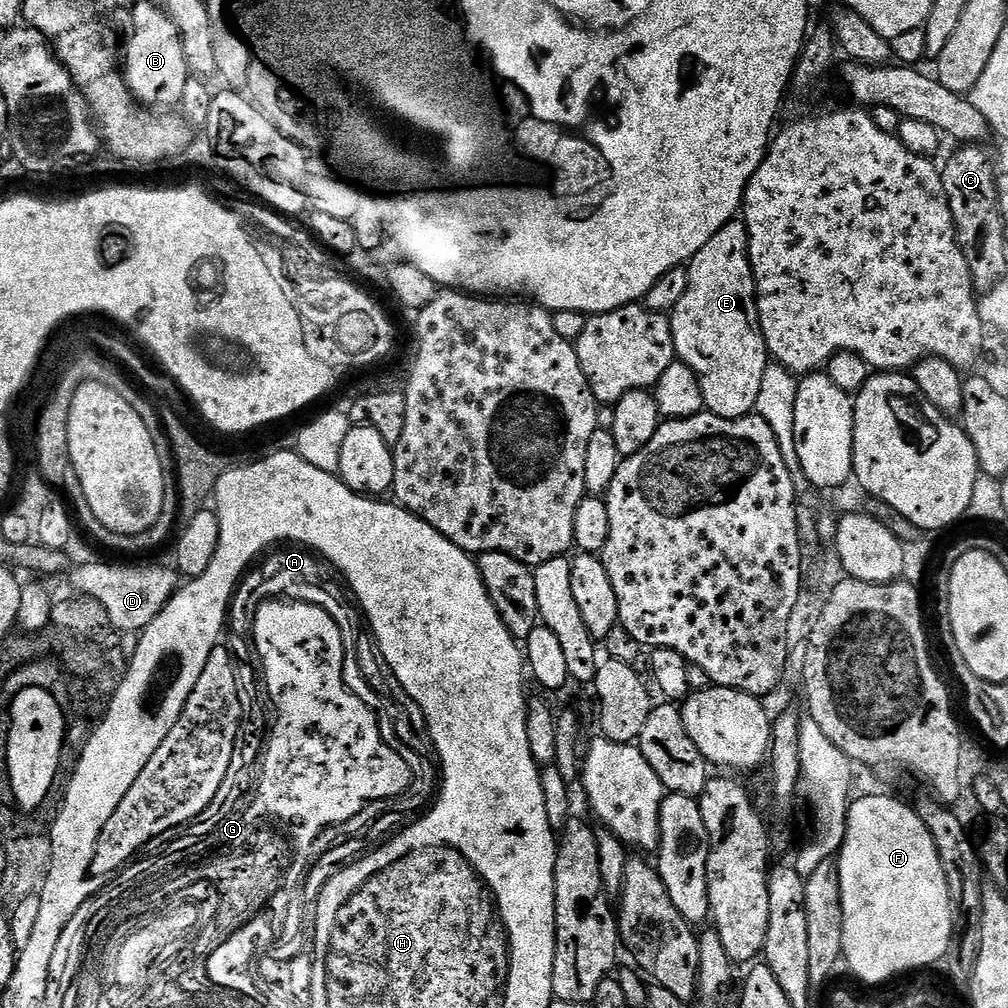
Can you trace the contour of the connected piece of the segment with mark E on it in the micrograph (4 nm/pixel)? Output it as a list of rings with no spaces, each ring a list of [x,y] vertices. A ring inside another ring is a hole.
[[[733,222],[722,226],[722,230],[718,230],[718,234],[714,234],[710,238],[710,242],[706,242],[706,246],[702,246],[702,250],[698,250],[698,254],[692,257],[687,265],[687,270],[690,286],[686,286],[686,294],[682,294],[682,302],[678,302],[678,306],[673,308],[670,313],[676,355],[684,361],[686,366],[690,366],[690,370],[694,370],[694,374],[699,378],[705,409],[727,420],[739,420],[740,417],[749,415],[755,409],[758,402],[758,390],[762,390],[762,374],[766,374],[770,363],[768,343],[764,340],[764,335],[760,329],[760,311],[756,309],[756,279],[748,253],[748,227],[743,222]]]

